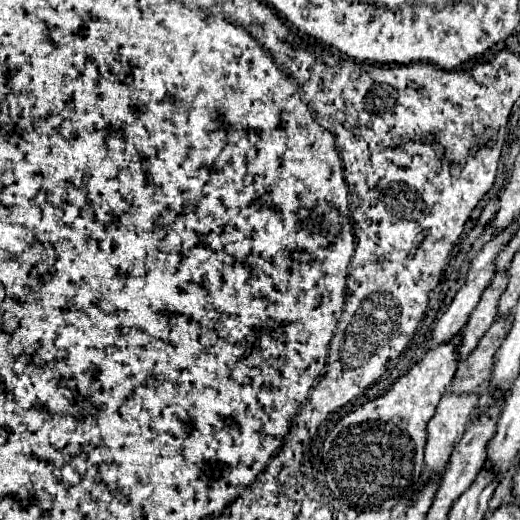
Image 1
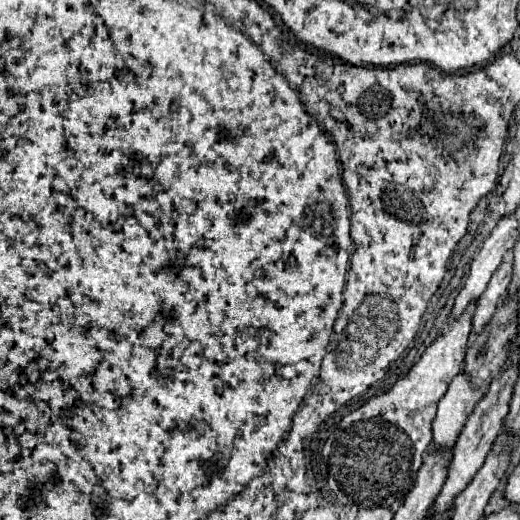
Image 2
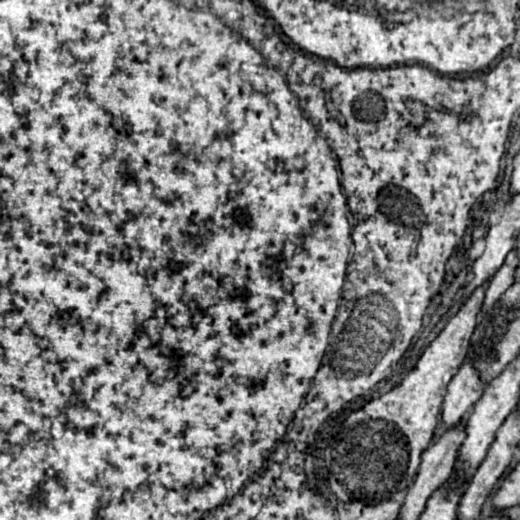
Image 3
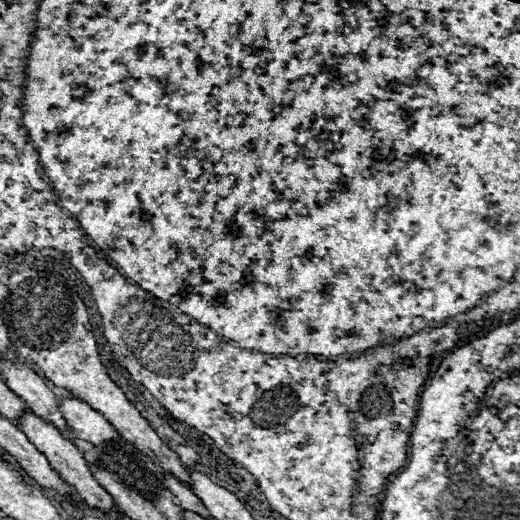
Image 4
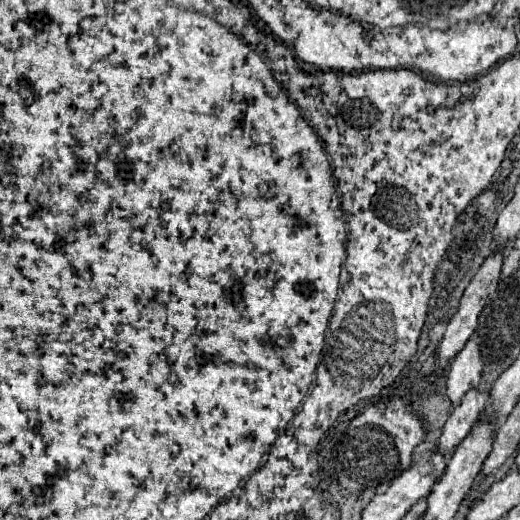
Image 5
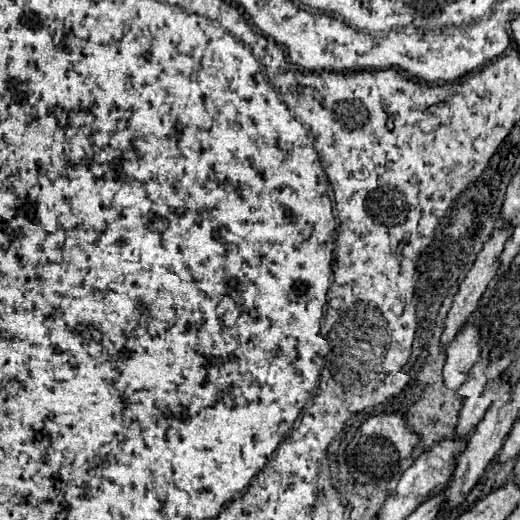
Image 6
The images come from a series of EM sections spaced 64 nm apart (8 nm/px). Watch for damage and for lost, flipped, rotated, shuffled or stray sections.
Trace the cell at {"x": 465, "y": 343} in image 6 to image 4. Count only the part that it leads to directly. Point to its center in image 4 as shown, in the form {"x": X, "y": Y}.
{"x": 90, "y": 426}

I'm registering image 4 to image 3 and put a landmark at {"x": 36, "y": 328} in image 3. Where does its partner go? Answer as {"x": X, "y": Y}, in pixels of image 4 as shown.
{"x": 255, "y": 26}

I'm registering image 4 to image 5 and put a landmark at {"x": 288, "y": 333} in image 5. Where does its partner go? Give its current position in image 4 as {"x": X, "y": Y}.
{"x": 182, "y": 267}

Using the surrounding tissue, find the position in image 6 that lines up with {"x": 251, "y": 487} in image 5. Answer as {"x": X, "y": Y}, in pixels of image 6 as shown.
{"x": 257, "y": 489}

